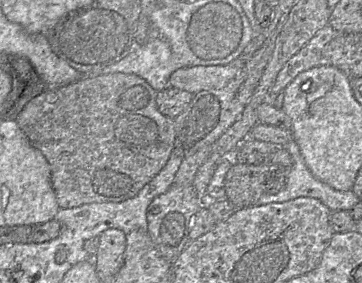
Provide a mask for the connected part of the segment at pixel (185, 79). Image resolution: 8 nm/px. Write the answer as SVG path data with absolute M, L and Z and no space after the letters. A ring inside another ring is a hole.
M237 58L227 65L180 68L170 75L170 85L193 95L203 90L220 89L236 77L245 62Z

